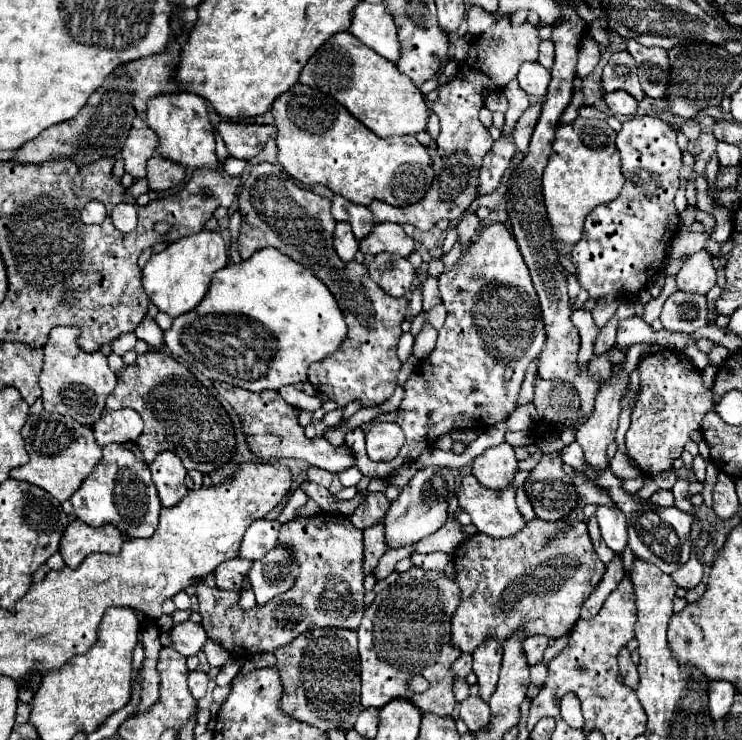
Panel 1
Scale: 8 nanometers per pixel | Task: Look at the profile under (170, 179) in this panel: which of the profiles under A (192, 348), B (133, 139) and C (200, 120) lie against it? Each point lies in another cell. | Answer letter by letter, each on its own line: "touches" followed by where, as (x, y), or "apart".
A: apart
B: touches (147, 163)
C: touches (171, 160)

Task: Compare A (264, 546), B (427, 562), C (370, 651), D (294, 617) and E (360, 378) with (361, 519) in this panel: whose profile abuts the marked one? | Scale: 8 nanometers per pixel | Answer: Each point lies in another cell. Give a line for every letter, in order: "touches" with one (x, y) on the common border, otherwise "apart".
A: apart
B: apart
C: apart
D: touches (354, 524)
E: apart

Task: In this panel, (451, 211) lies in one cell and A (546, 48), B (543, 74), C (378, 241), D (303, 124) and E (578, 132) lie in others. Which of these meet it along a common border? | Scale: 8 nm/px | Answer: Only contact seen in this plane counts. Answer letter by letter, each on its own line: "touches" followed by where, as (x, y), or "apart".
A: touches (538, 50)
B: touches (522, 64)
C: touches (390, 222)
D: touches (400, 206)
E: apart

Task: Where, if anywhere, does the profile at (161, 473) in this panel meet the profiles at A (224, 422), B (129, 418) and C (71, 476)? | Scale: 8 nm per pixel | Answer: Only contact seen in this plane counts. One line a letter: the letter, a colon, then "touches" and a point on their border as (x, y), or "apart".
A: touches (171, 452)
B: apart
C: apart

